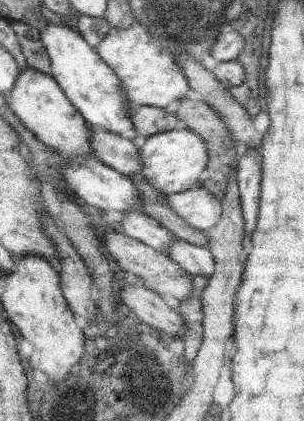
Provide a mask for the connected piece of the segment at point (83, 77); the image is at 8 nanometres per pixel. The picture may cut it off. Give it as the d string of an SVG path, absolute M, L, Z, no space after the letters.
M50 21L46 22L46 28L39 31L39 37L49 60L47 74L58 84L85 122L124 138L134 138L134 127L129 115L131 106L126 93L122 91L114 71L96 54L95 47L90 46L80 33Z

